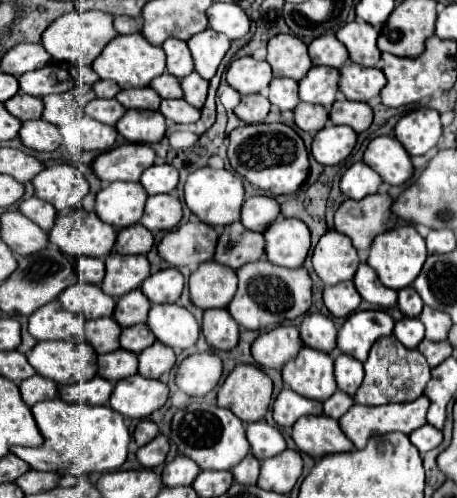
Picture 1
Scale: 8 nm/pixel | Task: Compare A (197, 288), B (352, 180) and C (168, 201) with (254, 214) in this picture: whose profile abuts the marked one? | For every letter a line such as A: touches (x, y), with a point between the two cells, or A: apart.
A: apart
B: apart
C: apart

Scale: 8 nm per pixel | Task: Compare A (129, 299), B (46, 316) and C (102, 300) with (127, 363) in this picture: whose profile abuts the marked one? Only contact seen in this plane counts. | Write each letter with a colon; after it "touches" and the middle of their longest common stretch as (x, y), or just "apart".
A: apart
B: apart
C: apart

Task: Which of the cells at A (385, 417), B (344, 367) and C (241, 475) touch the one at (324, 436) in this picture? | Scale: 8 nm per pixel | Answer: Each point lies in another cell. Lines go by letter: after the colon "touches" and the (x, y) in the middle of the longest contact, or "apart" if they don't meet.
A: touches (345, 434)
B: apart
C: apart

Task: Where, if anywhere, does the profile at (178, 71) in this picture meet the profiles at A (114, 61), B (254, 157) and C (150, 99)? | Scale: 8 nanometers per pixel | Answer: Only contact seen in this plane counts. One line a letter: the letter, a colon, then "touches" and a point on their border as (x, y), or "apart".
A: touches (165, 57)
B: apart
C: apart

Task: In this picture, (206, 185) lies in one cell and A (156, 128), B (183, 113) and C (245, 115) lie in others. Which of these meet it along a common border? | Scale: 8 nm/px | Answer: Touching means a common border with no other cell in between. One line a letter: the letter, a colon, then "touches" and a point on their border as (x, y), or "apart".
A: apart
B: apart
C: apart

